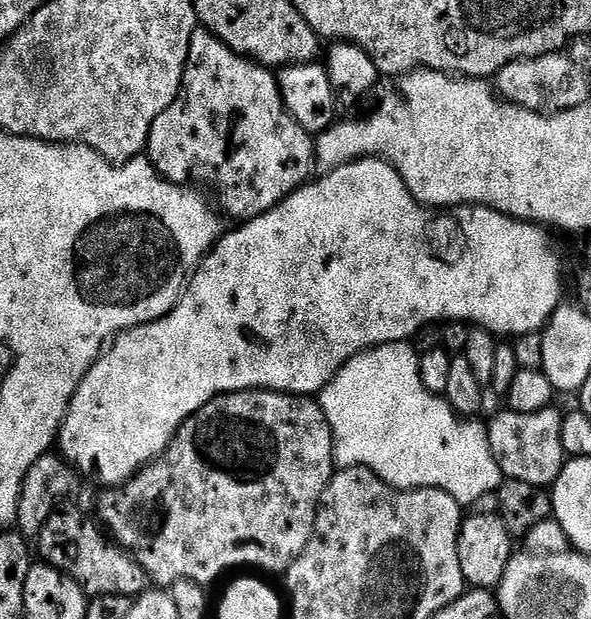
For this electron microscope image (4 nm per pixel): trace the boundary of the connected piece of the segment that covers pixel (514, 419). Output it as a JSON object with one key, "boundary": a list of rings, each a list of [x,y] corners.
{"boundary":[[[555,406],[542,409],[538,413],[518,413],[517,411],[501,409],[492,420],[487,420],[490,449],[494,453],[494,461],[498,461],[498,469],[504,479],[526,481],[526,485],[538,485],[545,489],[551,488],[552,484],[556,482],[566,462],[566,456],[562,449],[564,415],[556,410]]]}

